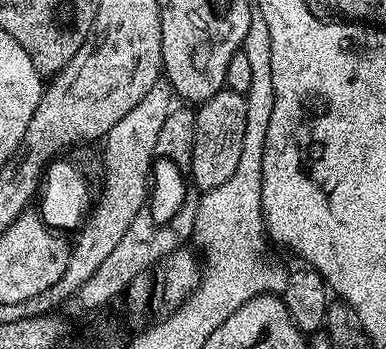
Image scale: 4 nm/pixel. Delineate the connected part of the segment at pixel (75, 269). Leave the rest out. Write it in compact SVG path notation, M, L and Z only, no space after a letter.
M167 81L157 82L114 128L102 139L104 146L104 188L100 196L93 203L79 232L77 240L73 241L70 260L67 261L65 272L58 282L47 290L50 297L50 306L56 310L64 302L69 302L79 292L92 274L96 272L103 261L121 241L130 224L139 219L140 210L150 194L150 175L153 159L157 157L156 145L162 124L166 124L166 116L174 108L174 91Z

